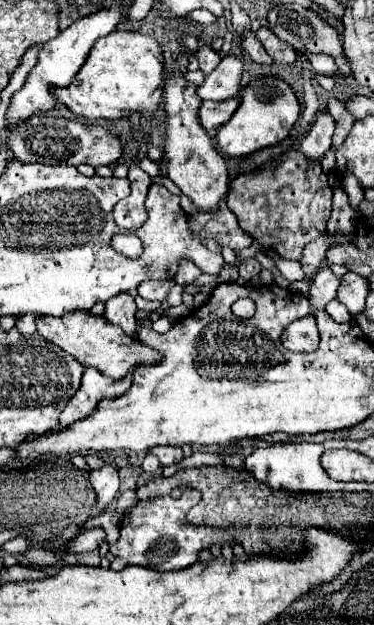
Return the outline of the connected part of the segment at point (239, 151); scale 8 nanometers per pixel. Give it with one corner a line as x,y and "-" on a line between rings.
256,77
238,93
240,105
236,113
230,117
226,125
222,125
216,133
218,149
230,157
246,157
270,145
278,145
286,135
290,135
298,115
300,115
300,101
294,89
280,77

